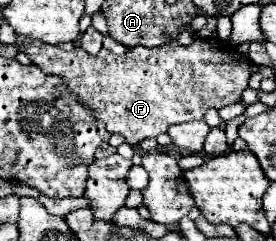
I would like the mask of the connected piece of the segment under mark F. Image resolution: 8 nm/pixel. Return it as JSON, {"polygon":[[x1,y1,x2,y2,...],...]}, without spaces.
{"polygon":[[16,37,18,49,30,57,34,65,38,65,44,73,52,73,64,77,70,91,78,95,100,121,104,121,108,133,120,133,126,137,130,145,138,145,146,137,158,137,166,133,170,125,202,119,208,109,222,109,226,105,238,103,242,91,248,87,248,79,254,73,260,73,260,67,250,61,250,57,242,55,230,43,220,39,196,39,192,45,182,47,176,41,158,47,132,47,124,55,114,55,102,49,98,55,84,53,84,49,76,47,72,51,64,51,62,47,32,41,26,37]]}

